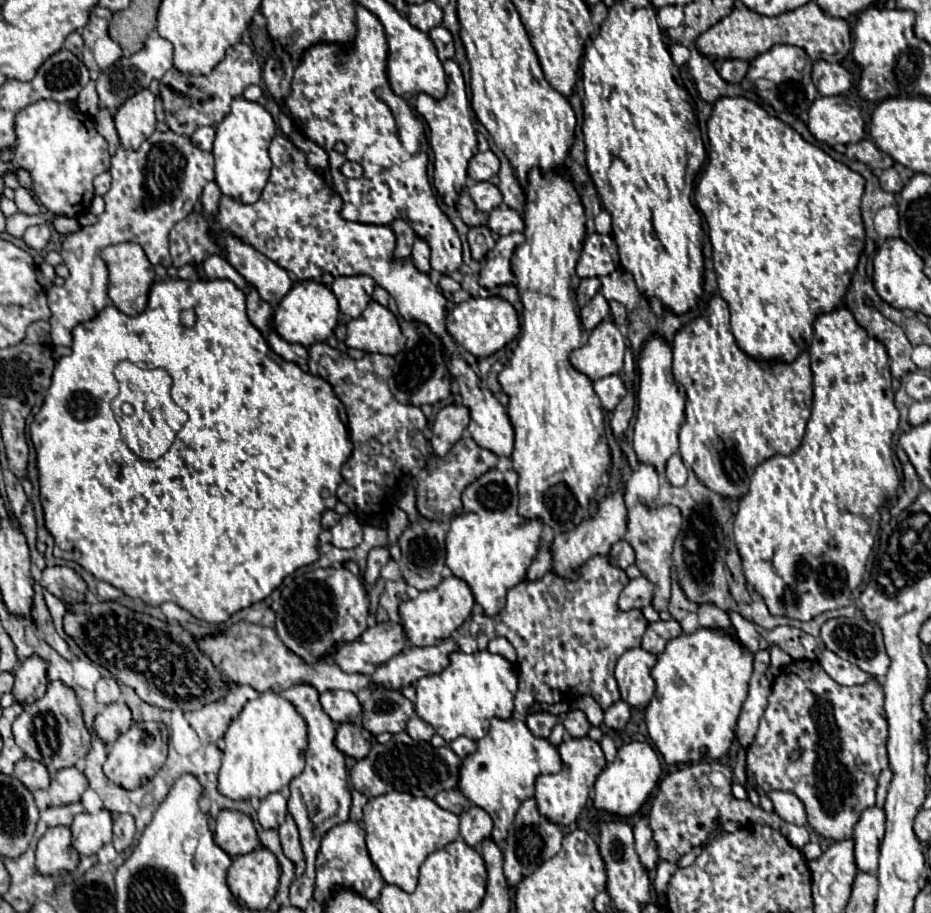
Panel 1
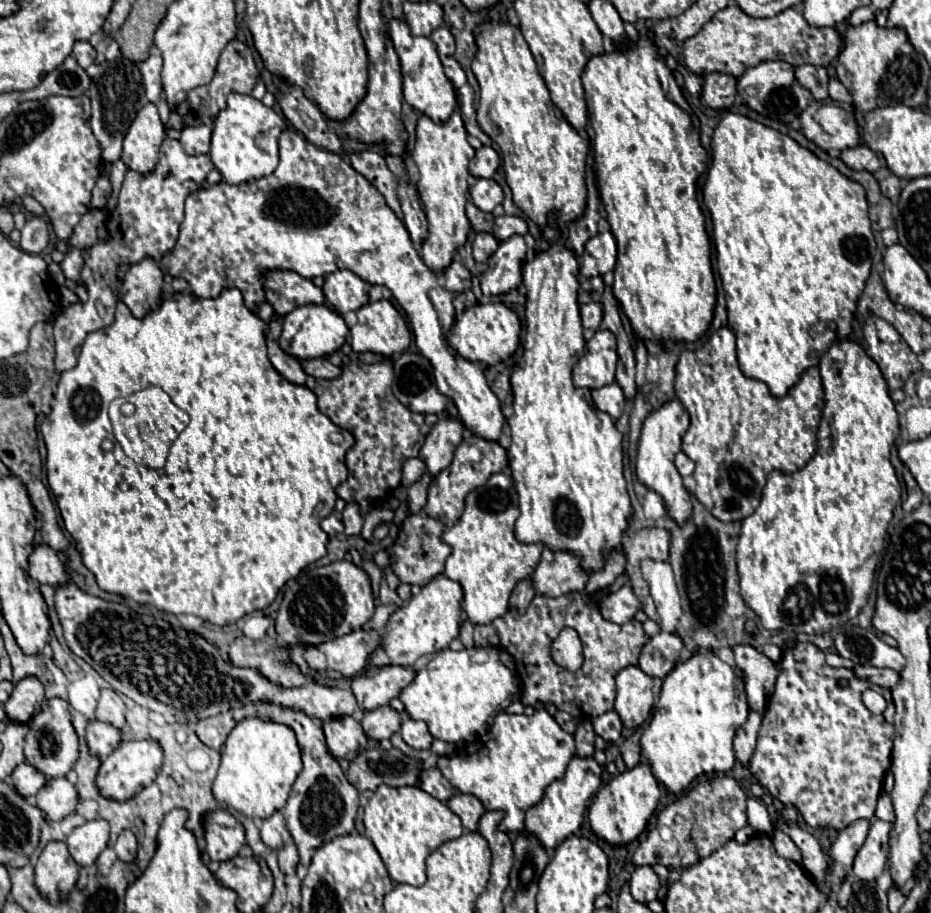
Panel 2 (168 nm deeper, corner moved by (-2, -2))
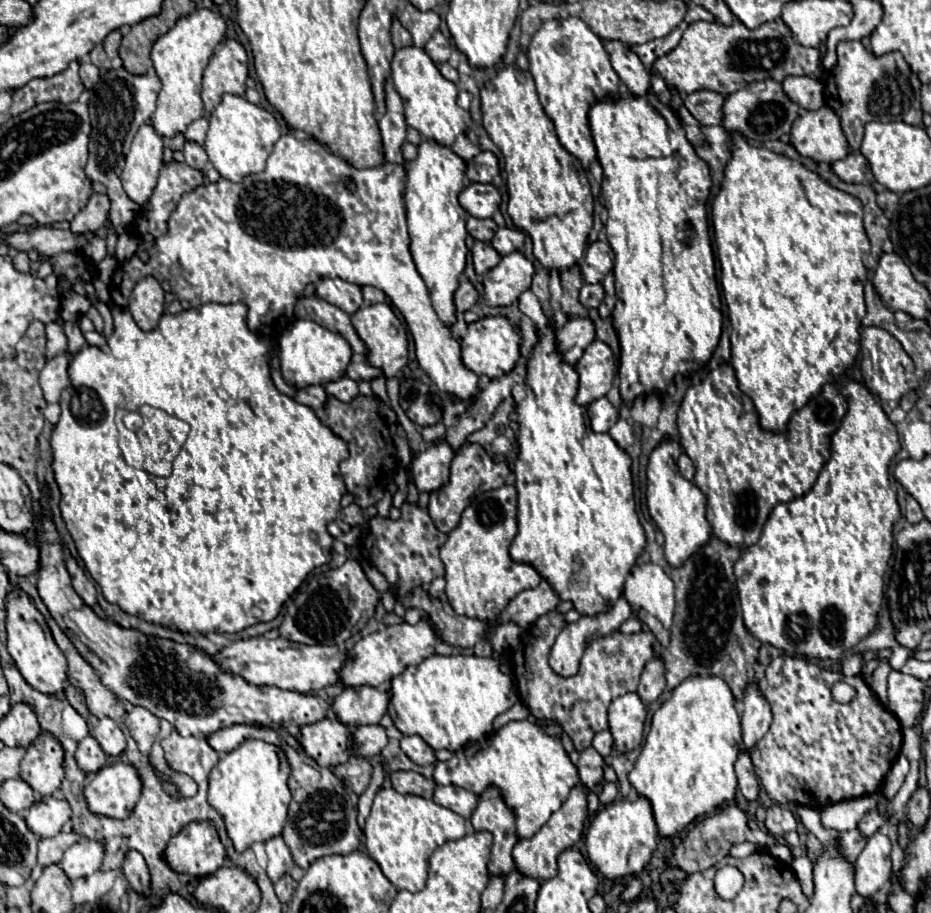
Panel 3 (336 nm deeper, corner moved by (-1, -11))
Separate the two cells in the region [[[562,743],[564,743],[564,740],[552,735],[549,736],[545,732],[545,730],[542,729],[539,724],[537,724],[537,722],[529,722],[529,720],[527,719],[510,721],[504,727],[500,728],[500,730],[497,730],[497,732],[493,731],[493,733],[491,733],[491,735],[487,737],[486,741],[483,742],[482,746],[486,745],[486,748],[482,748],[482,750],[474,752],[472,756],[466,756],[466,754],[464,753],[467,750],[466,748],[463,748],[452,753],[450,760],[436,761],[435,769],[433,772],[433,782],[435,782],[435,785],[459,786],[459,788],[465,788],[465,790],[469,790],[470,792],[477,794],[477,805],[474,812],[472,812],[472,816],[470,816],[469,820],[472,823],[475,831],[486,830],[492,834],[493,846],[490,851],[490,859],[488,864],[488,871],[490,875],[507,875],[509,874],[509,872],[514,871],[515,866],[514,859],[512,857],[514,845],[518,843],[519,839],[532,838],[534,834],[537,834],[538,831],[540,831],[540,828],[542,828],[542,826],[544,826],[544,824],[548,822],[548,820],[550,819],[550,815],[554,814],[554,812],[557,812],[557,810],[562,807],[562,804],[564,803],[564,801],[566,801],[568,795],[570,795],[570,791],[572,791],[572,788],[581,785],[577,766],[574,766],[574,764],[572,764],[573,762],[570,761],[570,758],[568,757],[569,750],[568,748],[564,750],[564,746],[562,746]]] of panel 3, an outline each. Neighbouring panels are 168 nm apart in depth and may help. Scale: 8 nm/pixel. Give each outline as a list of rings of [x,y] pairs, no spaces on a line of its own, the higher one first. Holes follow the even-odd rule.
[[[527,719],[510,721],[497,732],[493,731],[483,742],[482,746],[486,745],[486,748],[474,752],[472,756],[466,756],[464,753],[467,750],[463,748],[452,753],[450,760],[436,761],[433,782],[435,785],[459,786],[477,795],[480,795],[490,785],[497,786],[502,791],[504,802],[515,816],[519,839],[532,838],[548,822],[550,815],[562,807],[572,788],[581,785],[577,766],[570,761],[569,750],[568,748],[564,750],[562,743],[564,740],[549,736],[537,722],[529,722]]]
[[[490,785],[477,795],[477,805],[469,820],[475,831],[486,830],[492,834],[489,874],[507,875],[514,871],[512,852],[519,837],[515,816],[504,802],[500,788]]]

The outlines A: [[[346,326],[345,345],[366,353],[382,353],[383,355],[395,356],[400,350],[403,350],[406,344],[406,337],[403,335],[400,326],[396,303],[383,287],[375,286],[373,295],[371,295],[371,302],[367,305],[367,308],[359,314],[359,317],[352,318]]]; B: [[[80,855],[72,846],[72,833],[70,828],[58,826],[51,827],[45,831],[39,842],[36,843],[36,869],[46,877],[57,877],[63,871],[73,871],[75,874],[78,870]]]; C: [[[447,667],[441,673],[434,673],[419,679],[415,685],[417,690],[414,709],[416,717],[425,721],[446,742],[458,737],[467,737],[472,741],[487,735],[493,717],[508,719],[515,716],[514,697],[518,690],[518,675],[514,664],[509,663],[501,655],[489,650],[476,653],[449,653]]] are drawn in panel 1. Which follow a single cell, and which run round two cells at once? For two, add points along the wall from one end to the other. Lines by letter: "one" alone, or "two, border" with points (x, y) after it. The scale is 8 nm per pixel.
A: two, border (371, 300), (385, 305), (397, 315)
B: one
C: one

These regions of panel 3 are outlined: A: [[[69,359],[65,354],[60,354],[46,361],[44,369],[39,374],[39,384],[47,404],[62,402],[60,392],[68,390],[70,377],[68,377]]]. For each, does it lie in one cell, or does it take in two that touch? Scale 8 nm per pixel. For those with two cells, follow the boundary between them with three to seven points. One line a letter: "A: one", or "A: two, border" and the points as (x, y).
A: one

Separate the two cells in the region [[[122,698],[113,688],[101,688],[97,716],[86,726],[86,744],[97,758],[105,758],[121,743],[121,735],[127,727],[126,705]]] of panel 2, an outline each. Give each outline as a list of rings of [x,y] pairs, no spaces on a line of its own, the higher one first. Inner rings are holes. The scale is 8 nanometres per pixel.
[[[101,688],[101,699],[98,699],[96,718],[125,731],[127,727],[126,705],[122,698],[123,696],[115,692],[113,688]]]
[[[97,718],[90,720],[86,726],[86,744],[89,752],[97,758],[105,758],[121,743],[123,733],[122,729],[101,722]]]

